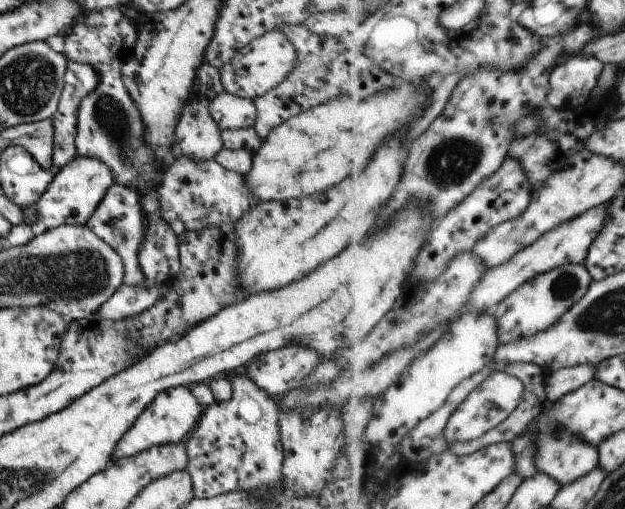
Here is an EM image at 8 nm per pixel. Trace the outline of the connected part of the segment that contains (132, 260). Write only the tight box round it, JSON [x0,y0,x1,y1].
[86,184,144,286]

